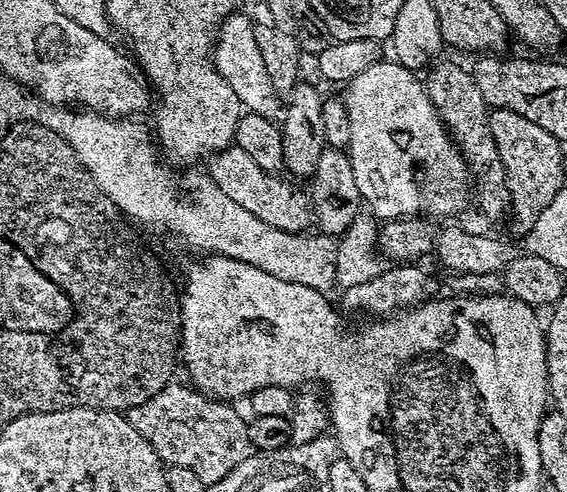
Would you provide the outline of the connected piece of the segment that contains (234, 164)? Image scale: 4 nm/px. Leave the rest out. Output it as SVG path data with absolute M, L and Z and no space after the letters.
M232 144L223 150L216 150L206 162L206 177L209 181L221 192L225 192L234 203L241 204L248 212L253 212L258 219L293 234L302 234L312 229L313 211L310 197L304 191L302 194L301 191L286 186L279 179L278 173L260 168L247 153L241 152L239 146Z

